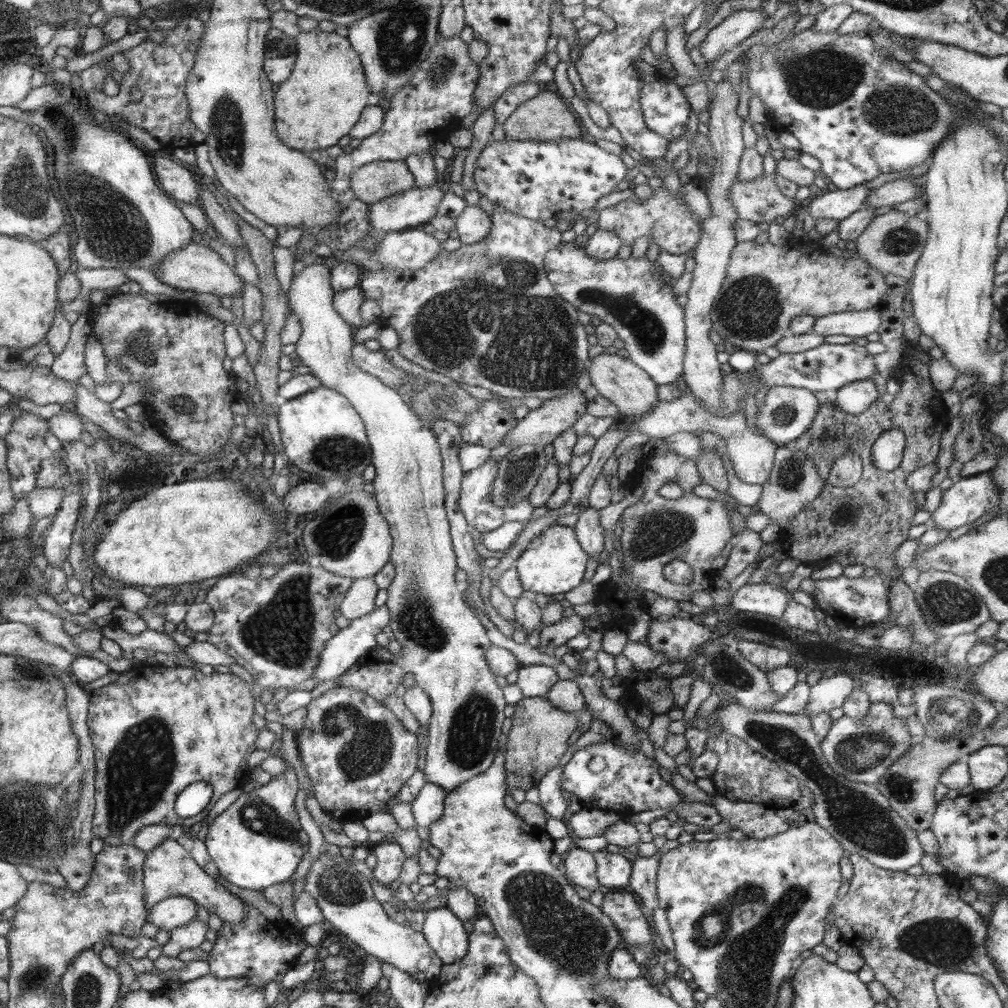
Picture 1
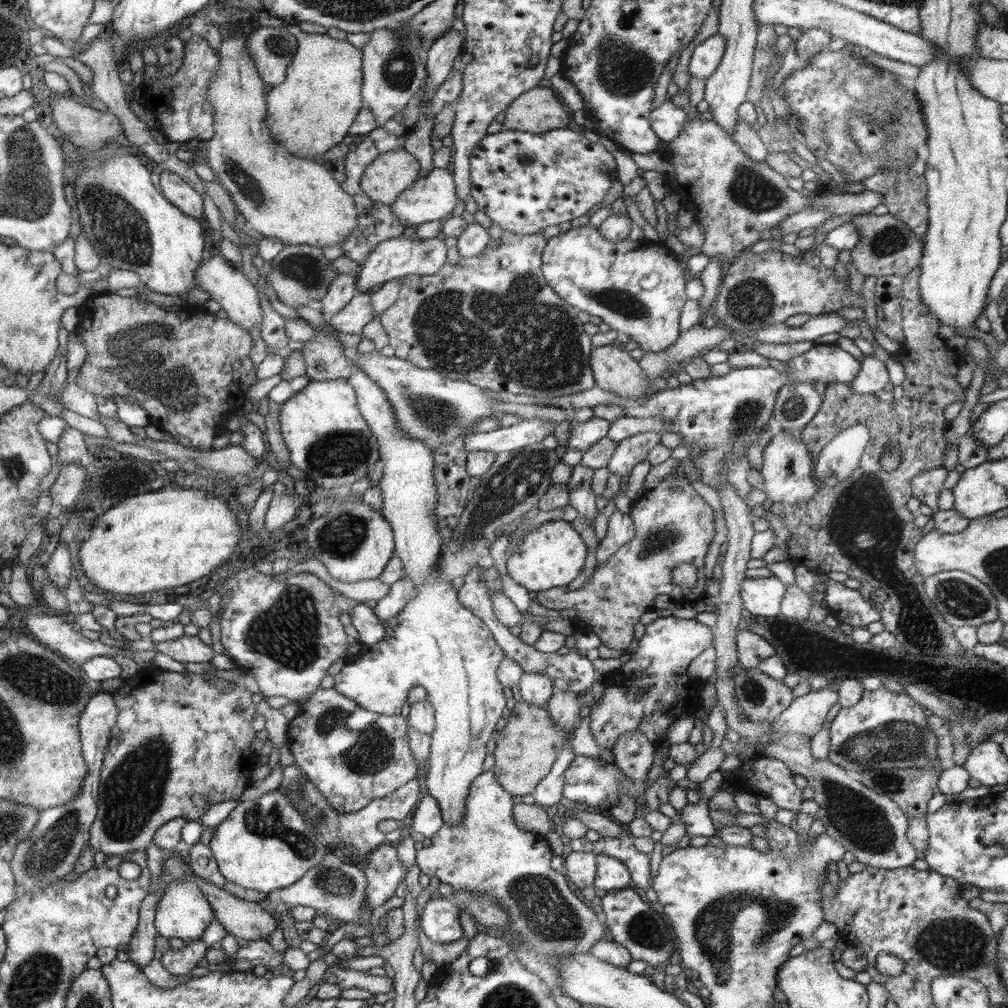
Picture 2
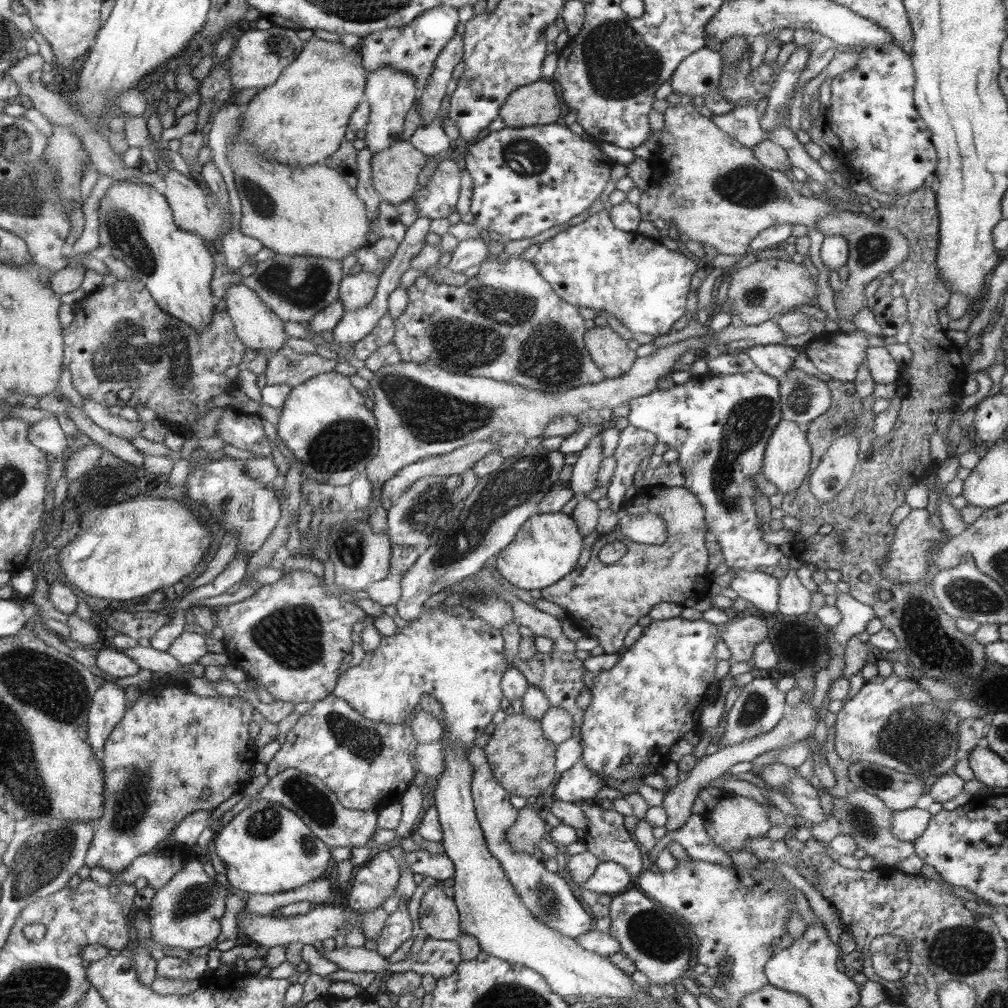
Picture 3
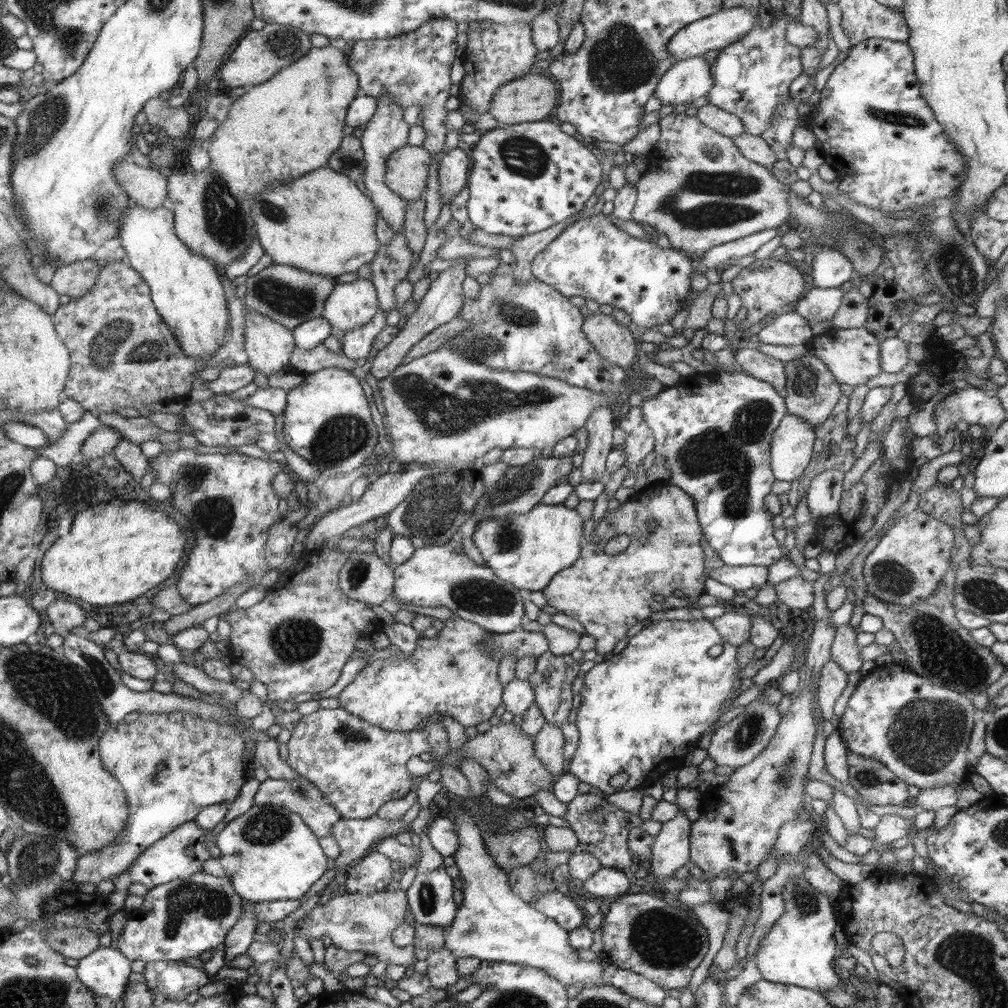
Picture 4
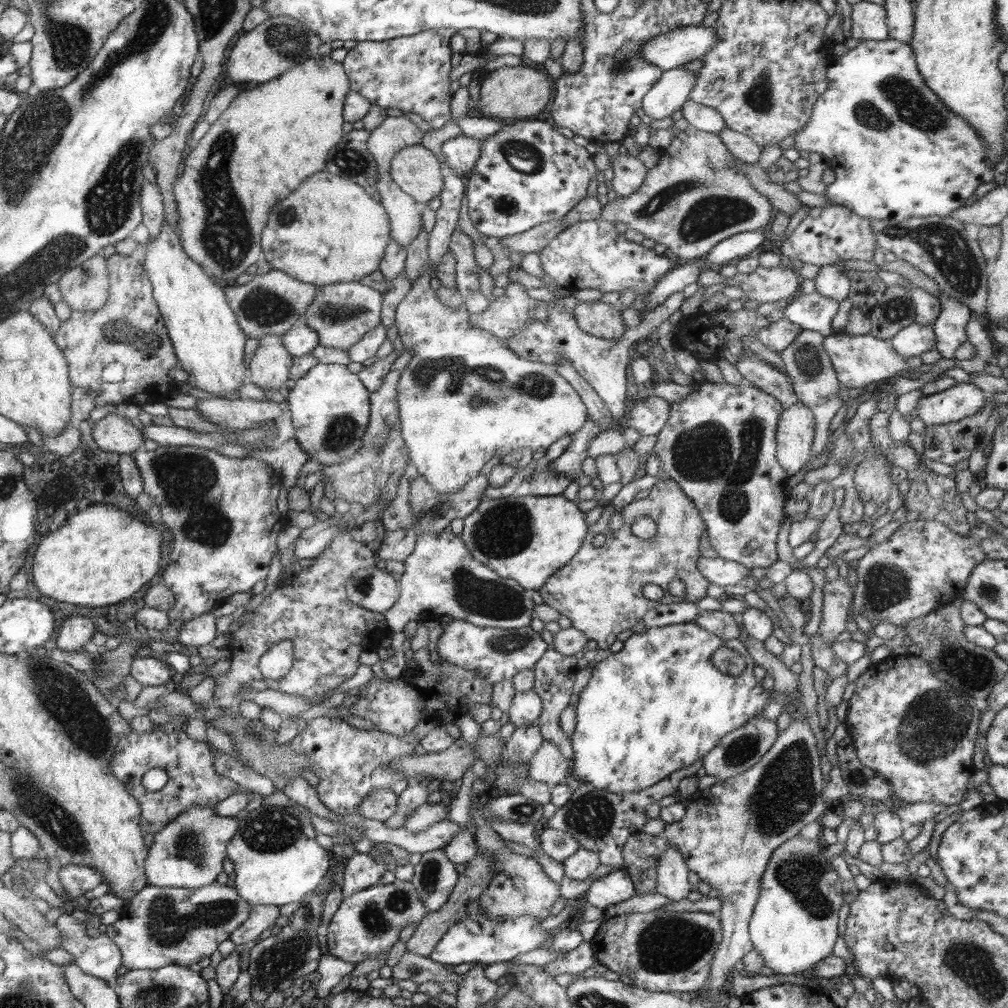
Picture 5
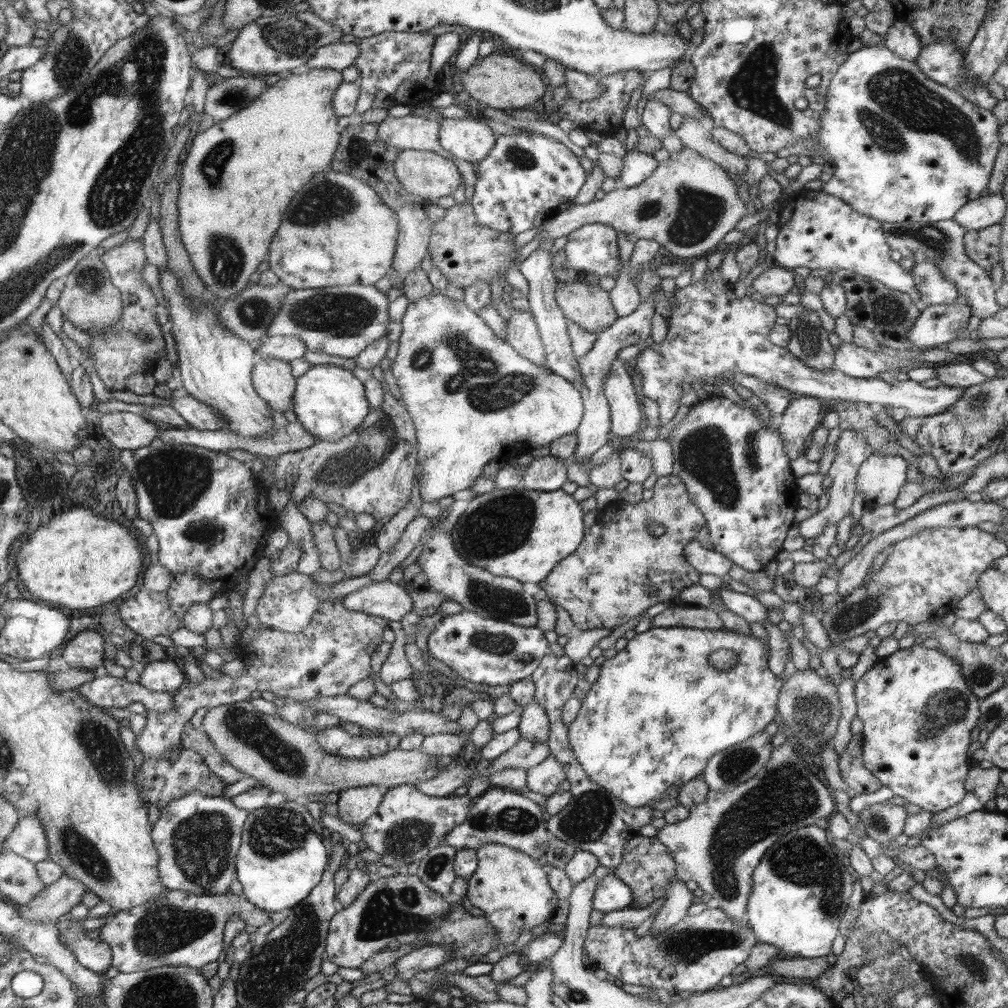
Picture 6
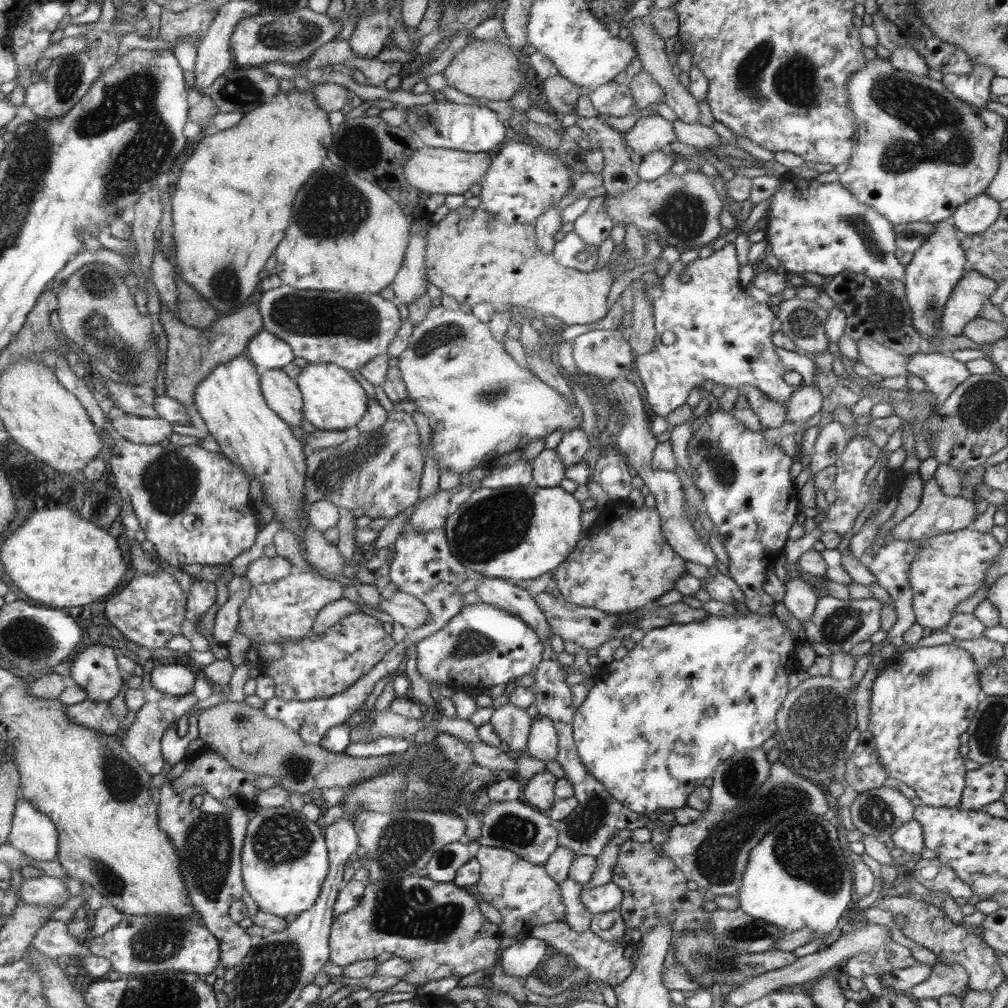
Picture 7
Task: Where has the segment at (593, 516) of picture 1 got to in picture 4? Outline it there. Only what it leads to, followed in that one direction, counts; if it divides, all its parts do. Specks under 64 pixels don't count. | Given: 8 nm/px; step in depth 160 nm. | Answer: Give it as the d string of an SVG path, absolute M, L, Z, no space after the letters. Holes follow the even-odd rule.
M598 406L589 415L585 430L588 443L584 449L581 471L583 482L604 482L607 478L607 456L613 450L613 432L616 427L612 410L608 406Z

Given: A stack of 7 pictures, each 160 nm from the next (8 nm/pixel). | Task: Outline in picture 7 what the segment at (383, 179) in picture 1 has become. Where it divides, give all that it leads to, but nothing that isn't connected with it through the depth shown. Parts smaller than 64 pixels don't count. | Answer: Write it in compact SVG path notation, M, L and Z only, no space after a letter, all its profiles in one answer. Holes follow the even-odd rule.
M421 145L406 161L404 176L417 189L434 194L464 194L472 184L484 180L490 168L490 151L482 154L469 153L463 150L430 148Z

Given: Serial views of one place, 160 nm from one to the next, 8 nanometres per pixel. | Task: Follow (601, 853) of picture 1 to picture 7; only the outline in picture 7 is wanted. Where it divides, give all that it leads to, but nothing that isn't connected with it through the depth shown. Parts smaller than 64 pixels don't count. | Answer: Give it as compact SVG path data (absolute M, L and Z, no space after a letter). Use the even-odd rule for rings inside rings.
M614 882L582 890L580 894L580 902L592 915L619 911L622 898L624 894Z

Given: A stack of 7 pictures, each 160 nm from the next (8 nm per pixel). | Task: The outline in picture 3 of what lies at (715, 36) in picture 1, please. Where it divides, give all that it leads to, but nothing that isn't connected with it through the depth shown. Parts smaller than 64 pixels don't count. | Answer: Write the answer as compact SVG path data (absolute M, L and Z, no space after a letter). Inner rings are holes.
M707 46L687 56L670 77L674 94L706 96L718 84L722 74L723 56Z

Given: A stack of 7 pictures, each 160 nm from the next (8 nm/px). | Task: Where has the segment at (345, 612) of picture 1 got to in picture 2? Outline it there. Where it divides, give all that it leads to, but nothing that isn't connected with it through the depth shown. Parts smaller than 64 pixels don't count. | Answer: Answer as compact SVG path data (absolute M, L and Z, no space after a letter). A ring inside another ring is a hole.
M358 602L348 612L352 626L358 631L359 642L364 648L387 638L386 629L379 616L364 602Z

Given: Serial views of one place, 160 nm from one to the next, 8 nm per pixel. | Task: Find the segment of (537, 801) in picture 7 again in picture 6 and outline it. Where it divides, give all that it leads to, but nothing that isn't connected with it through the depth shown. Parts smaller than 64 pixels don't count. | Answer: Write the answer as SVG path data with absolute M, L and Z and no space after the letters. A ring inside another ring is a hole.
M554 755L548 756L542 764L527 768L527 790L550 797L560 790L566 780L565 769Z

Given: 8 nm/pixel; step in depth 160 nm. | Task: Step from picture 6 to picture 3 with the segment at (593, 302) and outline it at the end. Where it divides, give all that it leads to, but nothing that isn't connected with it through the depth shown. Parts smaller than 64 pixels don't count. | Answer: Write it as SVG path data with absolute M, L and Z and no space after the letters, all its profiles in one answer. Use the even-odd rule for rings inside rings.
M608 325L587 329L584 342L604 379L624 376L637 359L636 351L628 347L628 341Z

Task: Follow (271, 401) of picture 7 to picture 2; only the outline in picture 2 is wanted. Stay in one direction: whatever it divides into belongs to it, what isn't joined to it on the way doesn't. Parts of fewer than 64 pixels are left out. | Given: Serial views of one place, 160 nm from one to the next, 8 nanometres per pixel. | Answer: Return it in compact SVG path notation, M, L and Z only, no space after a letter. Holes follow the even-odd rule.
M223 255L208 256L205 262L195 270L196 286L210 294L210 298L220 304L220 308L226 312L227 317L238 323L244 330L250 332L253 328L262 328L261 296L256 292L254 284L244 276L242 272L234 270Z

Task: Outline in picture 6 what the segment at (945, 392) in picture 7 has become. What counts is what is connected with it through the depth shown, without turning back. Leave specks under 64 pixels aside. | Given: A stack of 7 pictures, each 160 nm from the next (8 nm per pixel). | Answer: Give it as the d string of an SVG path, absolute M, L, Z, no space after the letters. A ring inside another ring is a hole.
M966 360L948 362L947 364L934 364L936 369L936 379L943 386L954 387L956 389L966 389L970 386L984 384L990 378L984 377L978 370Z

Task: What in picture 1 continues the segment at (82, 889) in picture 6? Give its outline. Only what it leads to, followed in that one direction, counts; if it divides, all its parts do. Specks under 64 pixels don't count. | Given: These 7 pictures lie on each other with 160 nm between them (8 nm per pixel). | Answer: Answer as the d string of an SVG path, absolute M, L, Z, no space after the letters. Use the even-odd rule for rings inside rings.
M141 664L133 665L126 671L120 672L119 678L101 689L87 689L91 696L89 702L89 711L87 714L87 725L91 732L93 740L94 758L95 758L95 811L93 814L93 836L102 838L105 845L130 845L135 836L143 828L150 825L172 825L180 824L186 829L198 821L204 819L203 815L192 818L182 818L176 814L174 803L178 795L184 788L190 786L193 782L207 782L213 788L212 802L205 808L204 814L212 810L215 802L224 796L226 792L232 792L236 788L242 788L245 784L251 782L250 772L248 772L248 756L256 750L256 726L252 724L252 714L254 714L254 698L250 692L250 686L234 673L220 673L210 671L206 668L198 667L165 667L162 664Z

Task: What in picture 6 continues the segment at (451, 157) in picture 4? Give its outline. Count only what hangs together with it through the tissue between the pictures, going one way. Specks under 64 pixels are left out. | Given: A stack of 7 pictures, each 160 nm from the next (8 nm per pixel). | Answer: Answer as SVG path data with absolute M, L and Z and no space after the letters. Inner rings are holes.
M475 112L460 119L441 122L440 143L454 158L477 164L488 157L497 142L492 128L475 117Z

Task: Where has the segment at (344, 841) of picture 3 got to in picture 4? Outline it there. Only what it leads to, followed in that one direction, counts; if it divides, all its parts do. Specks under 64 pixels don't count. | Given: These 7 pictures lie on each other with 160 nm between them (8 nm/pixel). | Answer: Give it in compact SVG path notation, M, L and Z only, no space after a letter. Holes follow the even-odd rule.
M300 774L297 778L290 778L288 780L266 779L259 784L259 789L255 794L254 800L256 805L284 806L288 810L294 811L305 819L310 828L314 829L314 834L318 834L319 837L330 836L331 826L340 819L344 819L341 818L341 814L338 814L334 810L329 800L325 799L322 791Z

